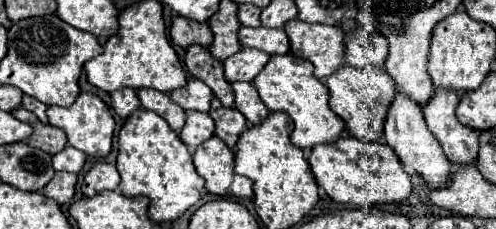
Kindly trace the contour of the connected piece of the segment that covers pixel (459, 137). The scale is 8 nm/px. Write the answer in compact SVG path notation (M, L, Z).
M437 88L433 98L421 106L429 130L441 142L443 152L455 164L473 164L477 158L477 142L479 132L463 126L457 116L455 108L459 102L459 94L455 90Z

